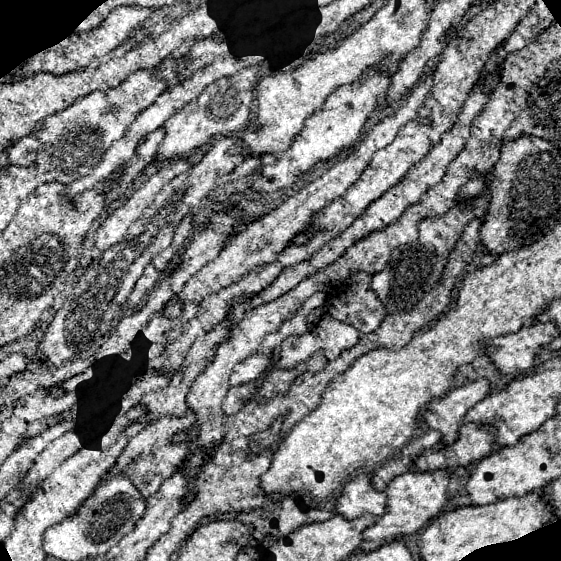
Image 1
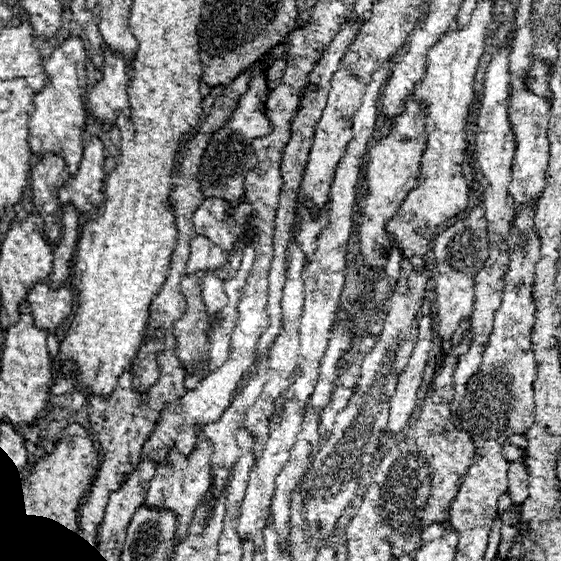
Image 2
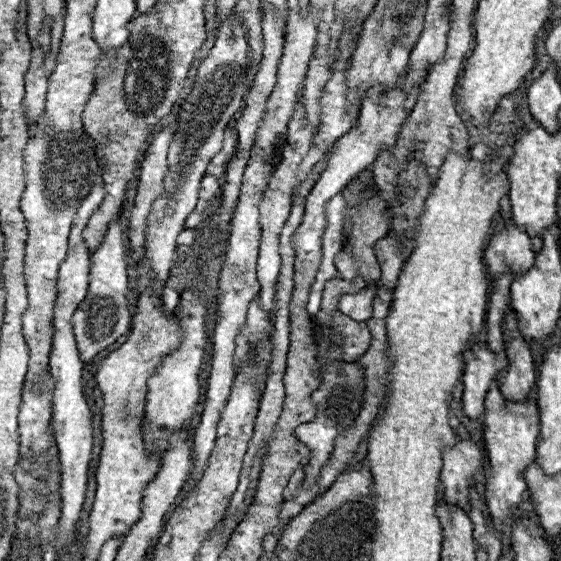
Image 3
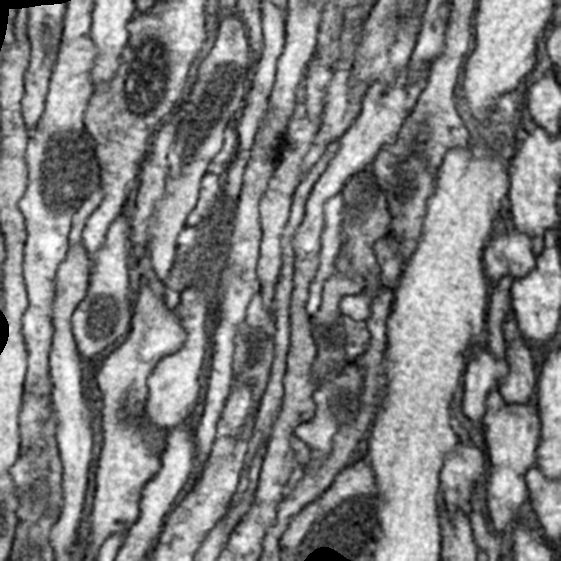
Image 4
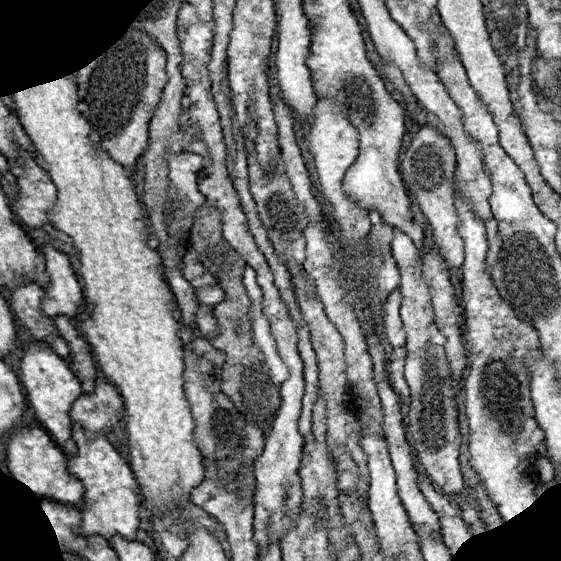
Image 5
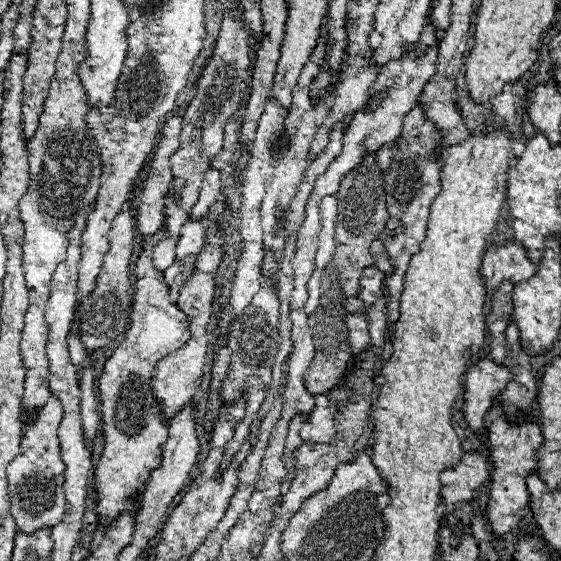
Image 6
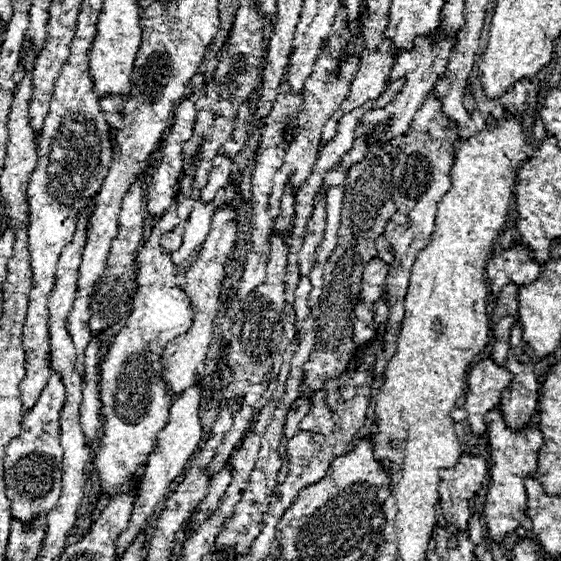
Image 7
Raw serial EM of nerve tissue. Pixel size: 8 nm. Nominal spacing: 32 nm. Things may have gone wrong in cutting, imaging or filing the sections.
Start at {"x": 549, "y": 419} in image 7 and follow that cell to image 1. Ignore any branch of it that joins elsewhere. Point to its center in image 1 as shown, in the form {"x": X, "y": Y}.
{"x": 522, "y": 468}

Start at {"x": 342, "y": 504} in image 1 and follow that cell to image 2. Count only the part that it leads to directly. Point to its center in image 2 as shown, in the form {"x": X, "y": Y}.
{"x": 49, "y": 306}

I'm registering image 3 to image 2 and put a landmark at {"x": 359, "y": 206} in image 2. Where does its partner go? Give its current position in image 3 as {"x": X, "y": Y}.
{"x": 205, "y": 358}

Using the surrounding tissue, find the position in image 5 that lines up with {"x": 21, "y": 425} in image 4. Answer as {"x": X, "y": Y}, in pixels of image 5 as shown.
{"x": 448, "y": 32}

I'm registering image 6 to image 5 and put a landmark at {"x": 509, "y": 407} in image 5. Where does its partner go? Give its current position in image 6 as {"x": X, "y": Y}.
{"x": 145, "y": 66}

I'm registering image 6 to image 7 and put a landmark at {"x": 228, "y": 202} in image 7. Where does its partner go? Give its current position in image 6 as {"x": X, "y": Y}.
{"x": 220, "y": 213}

